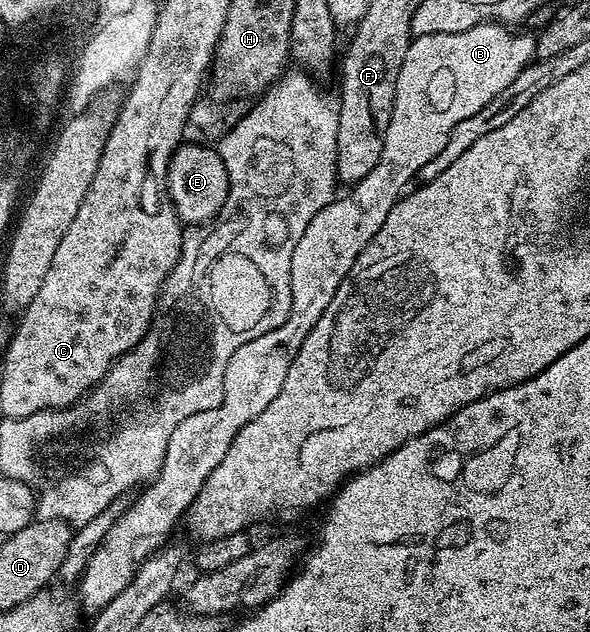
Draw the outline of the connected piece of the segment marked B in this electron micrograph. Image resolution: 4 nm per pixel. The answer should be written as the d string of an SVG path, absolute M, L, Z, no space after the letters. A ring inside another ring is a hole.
M482 23L469 27L465 31L456 33L438 33L437 35L418 34L412 40L409 51L405 51L405 63L401 63L401 75L397 75L397 95L393 99L393 115L389 115L389 127L385 127L385 147L381 147L381 159L377 159L377 167L365 175L357 184L350 186L347 194L336 196L324 209L317 211L313 219L309 219L309 227L305 227L305 235L297 239L297 247L293 247L293 255L289 263L289 291L291 292L291 310L281 323L281 327L273 327L273 331L265 331L265 335L257 335L257 339L249 339L249 343L241 343L229 363L225 363L225 379L223 380L223 398L217 407L209 411L197 411L197 415L189 415L177 423L173 435L169 435L169 447L165 447L163 465L155 474L153 480L146 486L148 488L134 502L128 504L127 510L109 527L105 539L93 551L89 563L83 568L83 576L78 578L79 597L81 609L84 614L94 615L105 607L112 599L117 599L125 587L133 579L139 569L139 564L164 542L167 532L184 516L186 509L191 506L197 497L205 479L221 463L229 443L237 435L245 423L257 419L269 403L277 397L285 383L285 375L289 367L293 367L293 359L297 359L297 351L301 351L301 343L305 343L305 335L313 331L317 319L325 315L325 307L333 303L333 295L337 295L337 287L349 275L353 263L369 247L373 235L381 231L381 223L389 219L389 211L404 196L405 190L418 178L421 167L433 159L433 155L441 152L441 147L453 135L453 127L461 123L461 119L469 119L469 115L481 111L489 99L500 94L517 75L521 74L532 61L536 60L535 39L536 34L514 33L514 28L503 23Z

